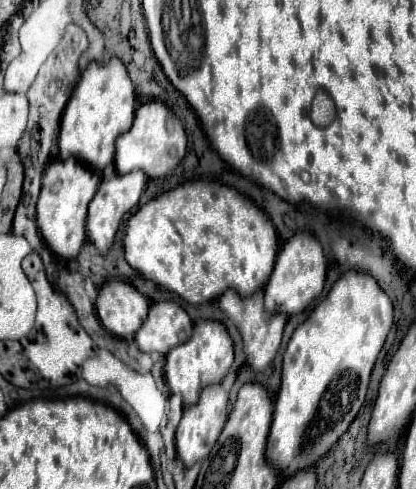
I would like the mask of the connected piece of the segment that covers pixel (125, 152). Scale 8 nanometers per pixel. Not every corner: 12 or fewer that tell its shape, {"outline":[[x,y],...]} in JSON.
{"outline":[[160,102],[138,108],[118,136],[118,174],[174,174],[186,154],[178,116]]}

